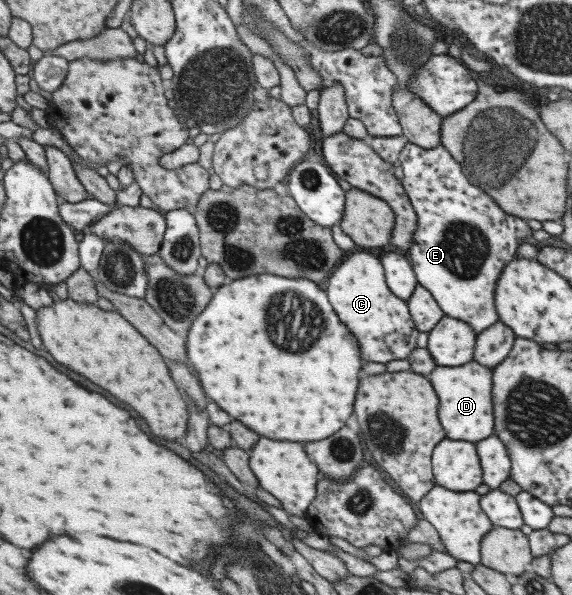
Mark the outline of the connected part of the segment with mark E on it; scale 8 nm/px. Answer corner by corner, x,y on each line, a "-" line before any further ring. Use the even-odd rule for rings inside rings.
407,142
398,153
398,160
403,174
400,184
416,217
416,228
406,249
416,282
431,294
444,316
463,321
479,334
497,322
493,304
496,281
501,270
517,256
517,247
532,235
532,230
524,219
505,213
489,194
474,186
443,146
421,149

